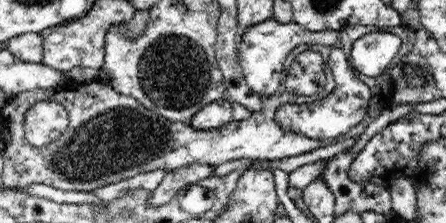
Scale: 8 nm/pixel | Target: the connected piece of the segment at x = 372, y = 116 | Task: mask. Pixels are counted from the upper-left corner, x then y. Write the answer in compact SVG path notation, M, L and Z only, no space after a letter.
M357 69L355 70L355 74L357 74L357 78L361 79L361 82L369 86L372 94L365 120L363 119L363 122L359 122L359 130L363 132L369 126L369 123L373 122L383 110L391 108L394 95L393 80L390 79L390 70L375 78L361 74L361 72L357 72Z

